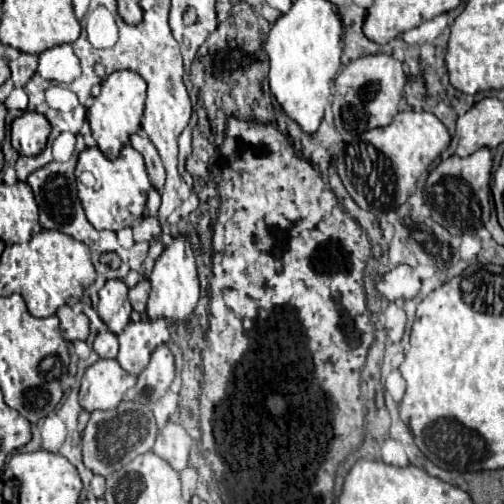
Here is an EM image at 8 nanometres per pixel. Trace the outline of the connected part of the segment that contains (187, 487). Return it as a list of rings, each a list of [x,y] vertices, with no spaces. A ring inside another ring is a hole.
[[[188,467],[188,469],[184,469],[182,473],[180,473],[180,479],[182,479],[182,499],[184,501],[190,501],[190,497],[194,495],[194,491],[196,491],[196,471],[192,469],[192,467]]]

